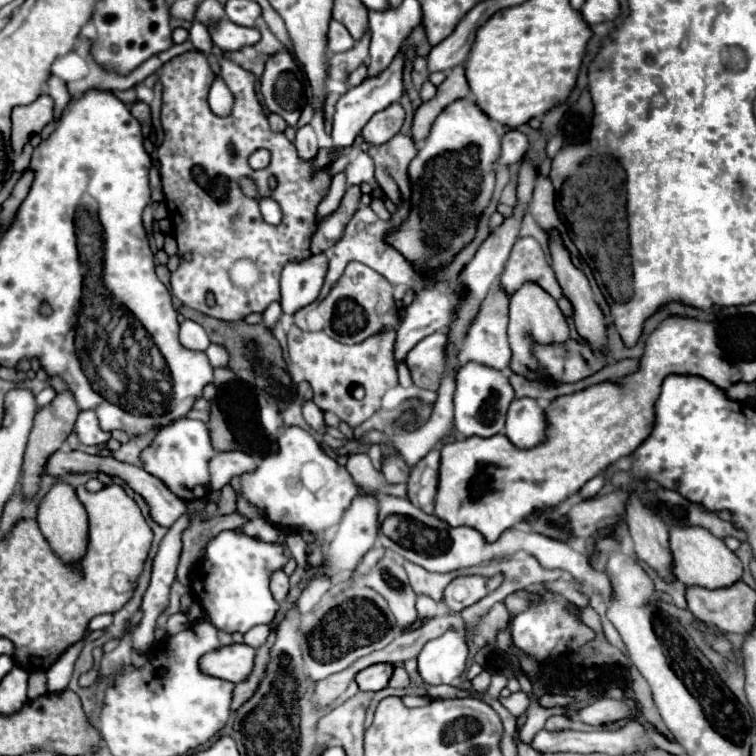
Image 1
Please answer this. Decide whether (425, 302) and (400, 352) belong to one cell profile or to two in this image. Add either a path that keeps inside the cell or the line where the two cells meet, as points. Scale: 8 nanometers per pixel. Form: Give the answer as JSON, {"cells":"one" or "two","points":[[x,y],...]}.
{"cells":"one","points":[[402,336]]}

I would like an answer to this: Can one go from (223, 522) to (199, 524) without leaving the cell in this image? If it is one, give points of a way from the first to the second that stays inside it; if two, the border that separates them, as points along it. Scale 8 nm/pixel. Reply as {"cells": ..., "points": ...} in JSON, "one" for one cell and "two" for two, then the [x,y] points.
{"cells":"one","points":[[211,526]]}

